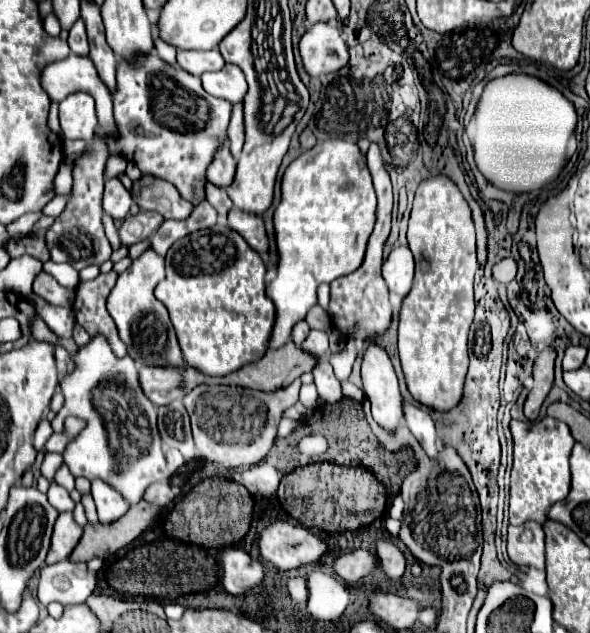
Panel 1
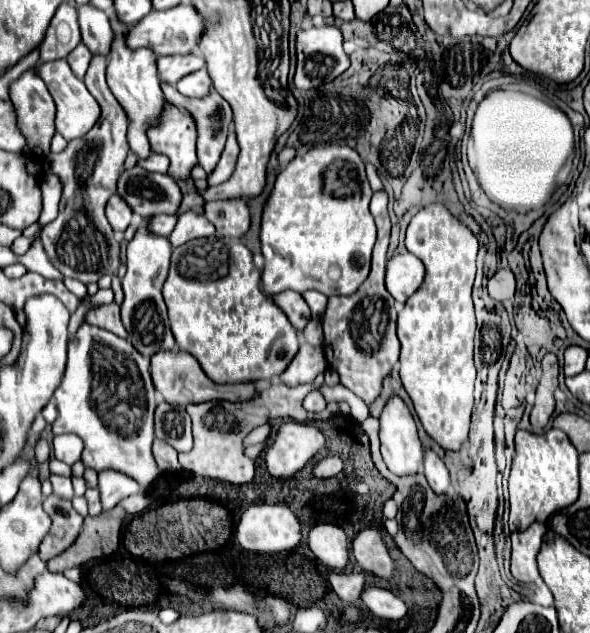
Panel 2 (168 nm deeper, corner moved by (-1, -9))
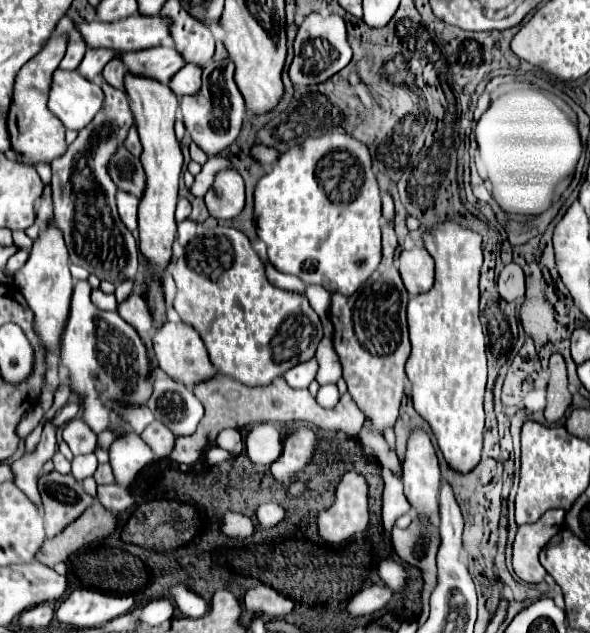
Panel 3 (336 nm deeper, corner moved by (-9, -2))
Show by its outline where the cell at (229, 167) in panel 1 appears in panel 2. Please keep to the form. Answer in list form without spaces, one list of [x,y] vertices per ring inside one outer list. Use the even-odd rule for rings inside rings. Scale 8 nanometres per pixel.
[[[161,84],[161,88],[163,88],[165,98],[167,98],[169,104],[173,104],[177,108],[183,108],[195,120],[195,126],[197,126],[197,158],[199,158],[199,164],[205,168],[205,172],[213,172],[213,164],[217,164],[217,160],[219,160],[219,156],[223,152],[225,140],[227,140],[227,124],[231,124],[231,118],[233,118],[231,116],[231,106],[213,88],[203,98],[179,96],[179,92],[175,90],[175,86],[171,86],[171,84]]]

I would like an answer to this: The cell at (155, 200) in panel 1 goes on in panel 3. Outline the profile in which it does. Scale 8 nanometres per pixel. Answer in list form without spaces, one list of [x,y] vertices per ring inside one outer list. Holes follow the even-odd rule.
[[[121,147],[109,163],[109,173],[117,189],[141,199],[141,193],[145,193],[145,169],[141,169],[139,157],[131,155],[125,147]]]

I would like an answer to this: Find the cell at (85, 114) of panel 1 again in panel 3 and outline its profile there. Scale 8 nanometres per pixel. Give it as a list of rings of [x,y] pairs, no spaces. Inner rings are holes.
[[[57,69],[47,107],[63,121],[65,129],[79,131],[97,115],[103,103],[101,87],[81,77],[75,69]]]

